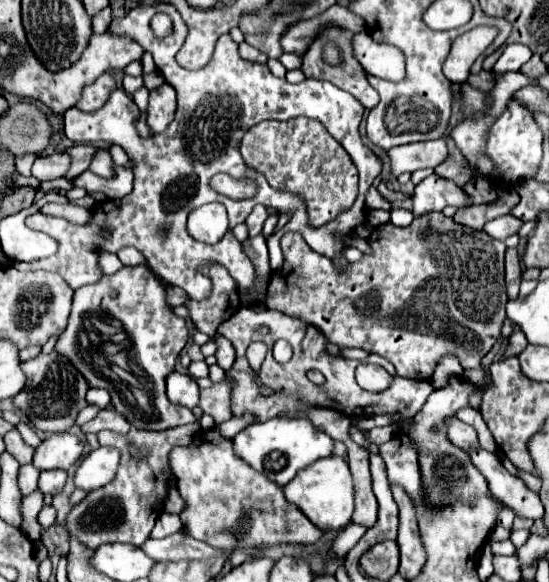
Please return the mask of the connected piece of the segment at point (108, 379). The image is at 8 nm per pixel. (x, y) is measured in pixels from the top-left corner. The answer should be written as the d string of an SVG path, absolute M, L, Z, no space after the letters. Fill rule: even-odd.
M138 264L124 266L112 276L100 276L96 284L82 286L74 292L68 328L60 334L56 352L70 358L92 388L108 390L114 408L126 416L132 426L142 430L166 430L198 422L190 408L170 402L164 388L166 376L174 372L188 338L190 330L186 320L176 316L166 302L166 284L162 284L148 264ZM112 320L122 322L122 326L112 326ZM130 364L138 364L144 374L118 376L106 370L112 366L128 370Z

